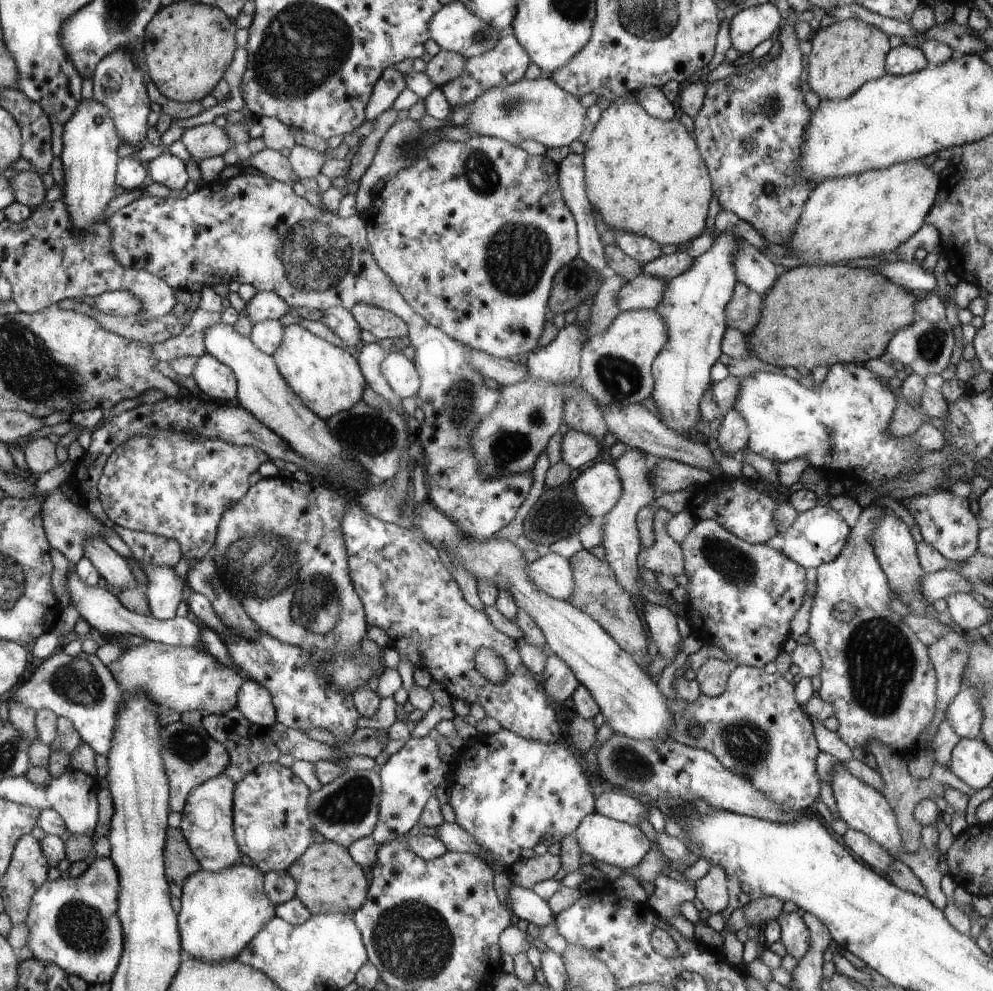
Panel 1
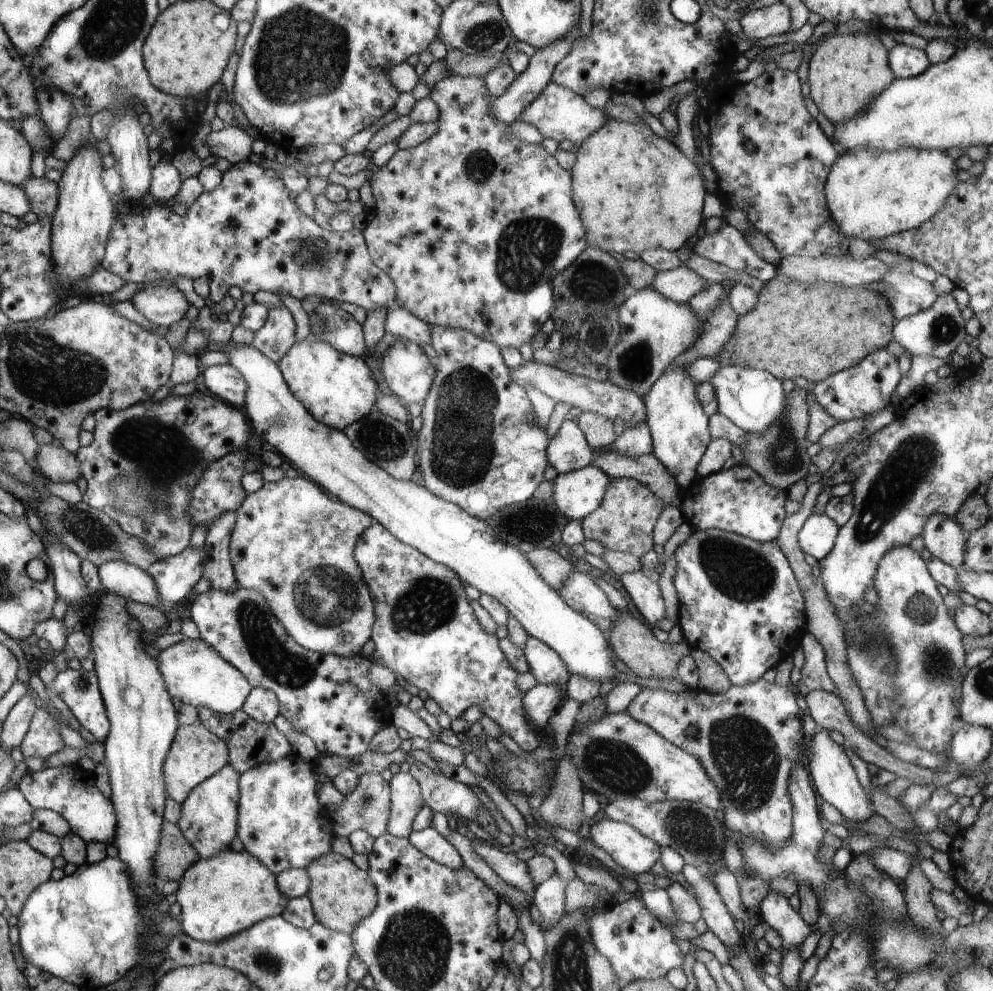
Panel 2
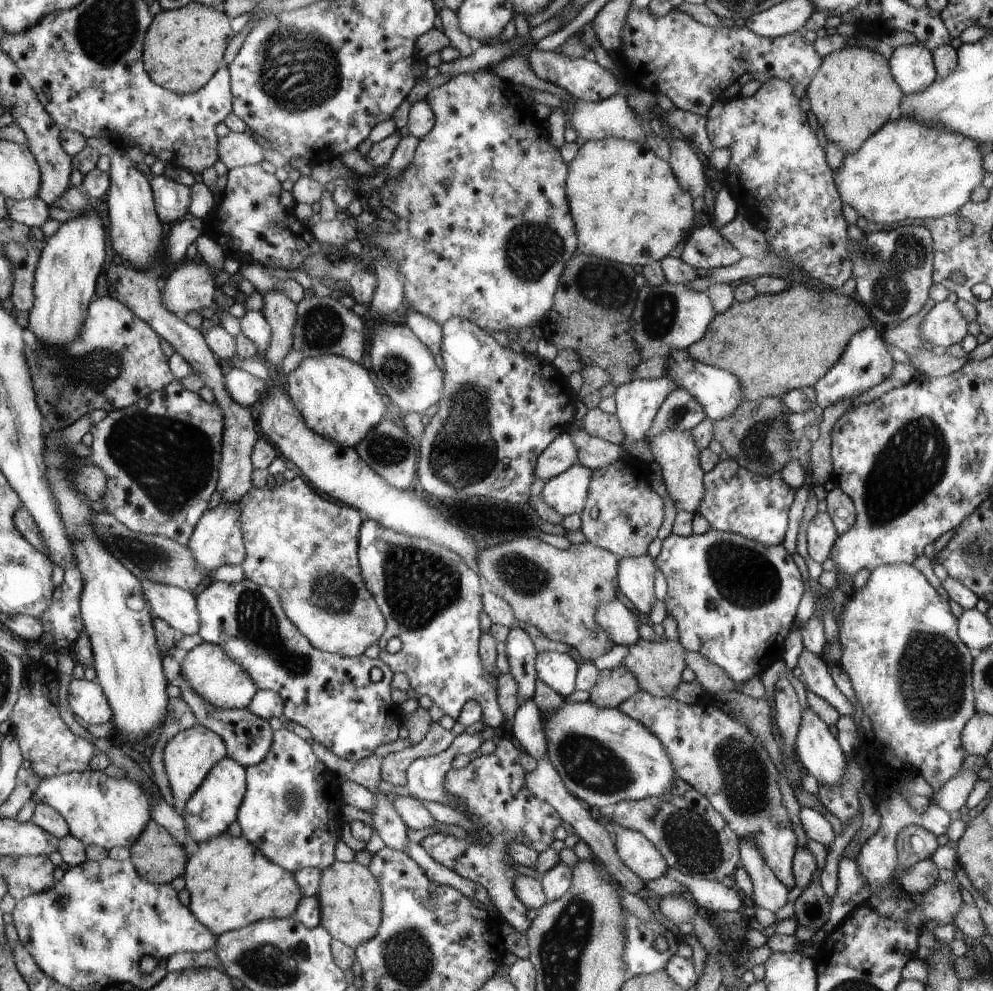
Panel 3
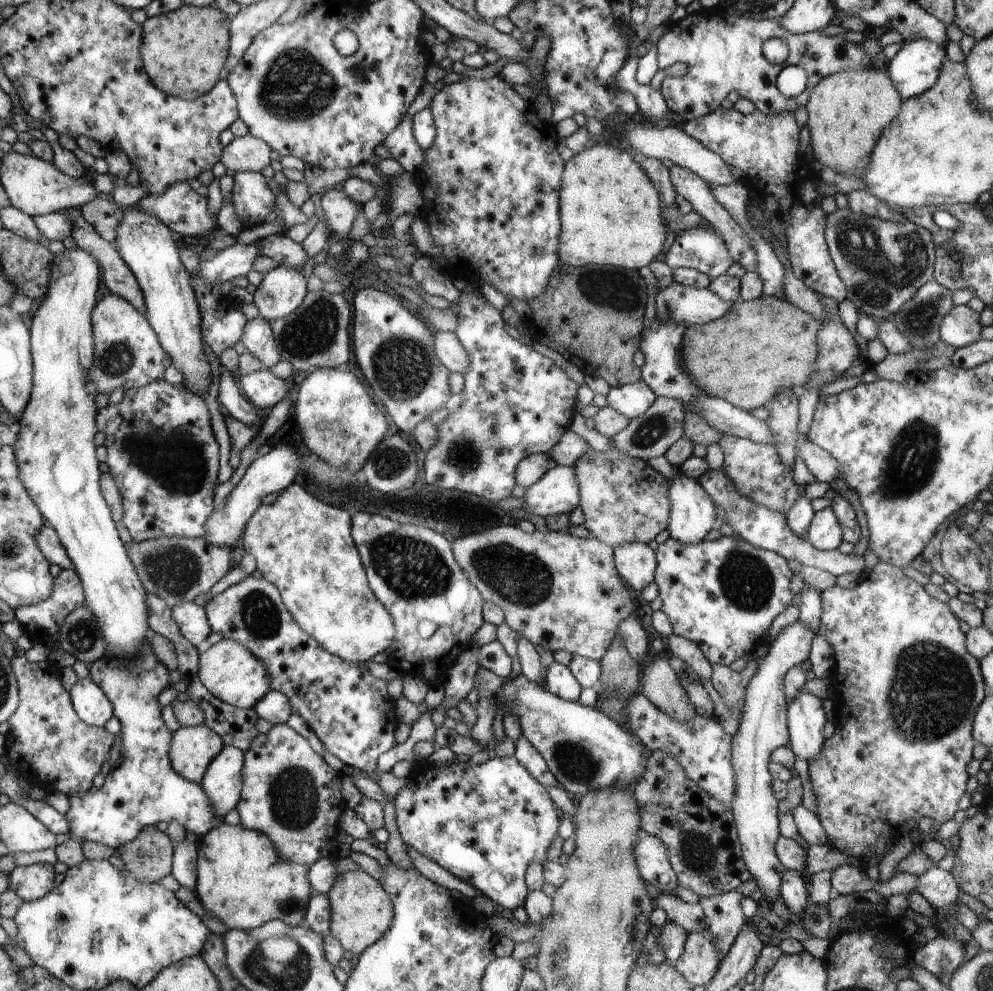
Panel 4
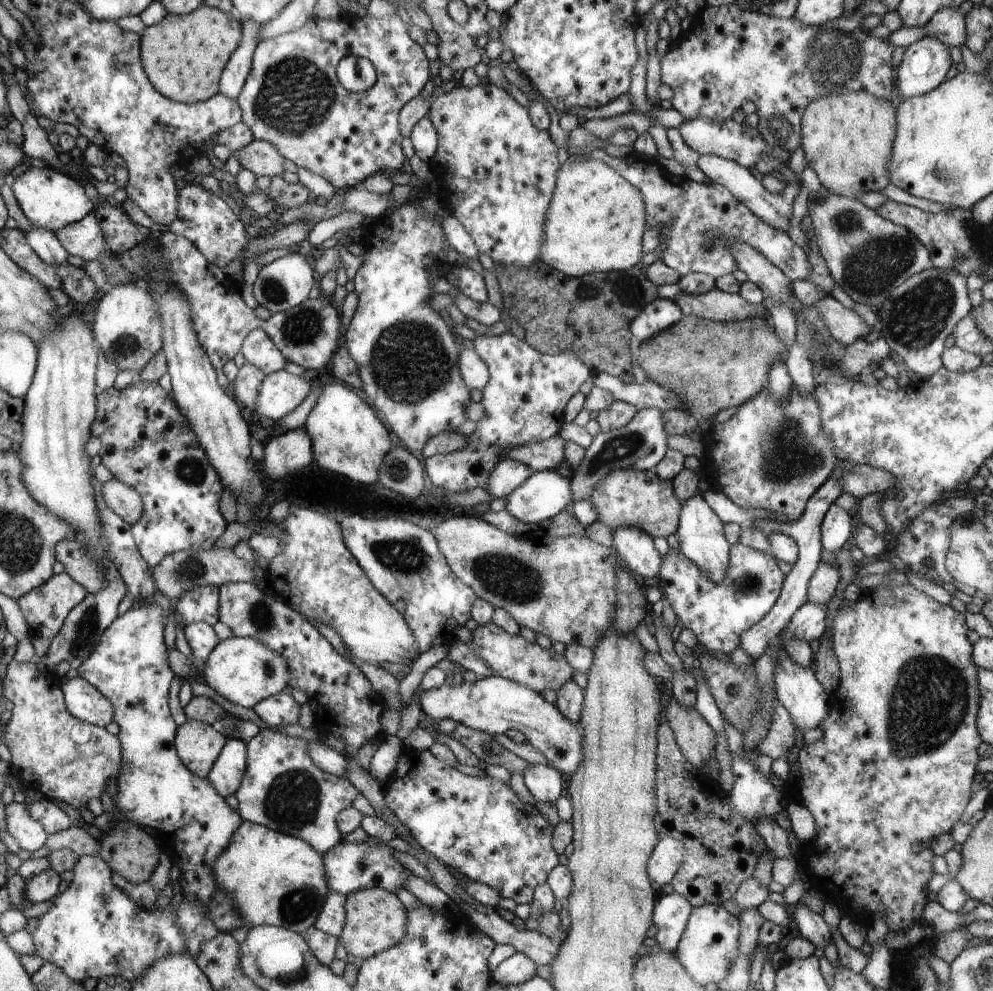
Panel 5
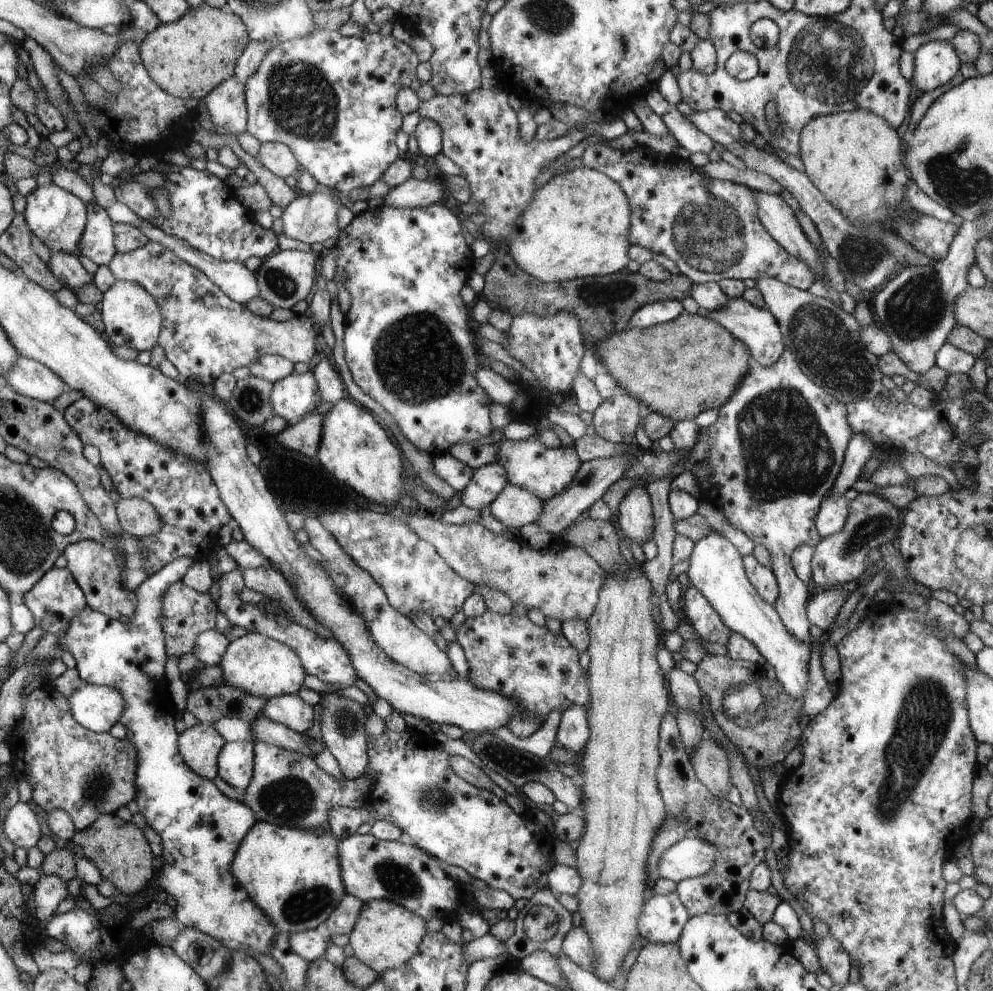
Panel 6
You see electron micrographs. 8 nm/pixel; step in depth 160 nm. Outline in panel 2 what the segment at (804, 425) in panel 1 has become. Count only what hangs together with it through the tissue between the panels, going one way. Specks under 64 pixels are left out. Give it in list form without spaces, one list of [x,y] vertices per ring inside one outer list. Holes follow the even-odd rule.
[[[882,348],[868,354],[864,360],[860,360],[851,368],[836,372],[816,383],[815,400],[818,401],[820,408],[837,423],[866,418],[892,404],[891,397],[894,396],[901,376],[897,358],[890,354],[887,348]],[[733,365],[720,368],[710,380],[714,384],[717,413],[726,416],[737,428],[747,434],[764,434],[774,428],[774,422],[782,418],[782,412],[788,410],[788,395],[784,392],[782,380],[764,370],[736,367]]]

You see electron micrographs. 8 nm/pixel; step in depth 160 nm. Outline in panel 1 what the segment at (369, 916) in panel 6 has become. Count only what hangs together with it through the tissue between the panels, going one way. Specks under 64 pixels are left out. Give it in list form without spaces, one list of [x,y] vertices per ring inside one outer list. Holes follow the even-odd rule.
[[[332,841],[314,843],[286,872],[297,884],[298,900],[301,900],[313,915],[340,913],[352,917],[368,899],[369,884],[364,869],[353,859],[345,846]]]

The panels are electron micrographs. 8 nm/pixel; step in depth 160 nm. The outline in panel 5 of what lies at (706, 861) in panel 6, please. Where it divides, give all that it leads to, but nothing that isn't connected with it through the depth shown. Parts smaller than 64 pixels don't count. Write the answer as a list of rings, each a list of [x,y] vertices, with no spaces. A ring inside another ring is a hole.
[[[660,837],[649,859],[649,878],[662,888],[673,882],[683,863],[685,863],[685,846],[682,842],[673,837]]]

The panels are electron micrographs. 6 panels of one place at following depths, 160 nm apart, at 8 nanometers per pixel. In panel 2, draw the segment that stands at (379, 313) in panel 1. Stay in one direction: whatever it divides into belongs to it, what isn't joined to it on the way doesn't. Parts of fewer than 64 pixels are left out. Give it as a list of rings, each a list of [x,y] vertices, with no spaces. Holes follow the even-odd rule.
[[[401,307],[388,309],[384,330],[388,339],[402,339],[416,344],[430,344],[432,328],[420,318]]]

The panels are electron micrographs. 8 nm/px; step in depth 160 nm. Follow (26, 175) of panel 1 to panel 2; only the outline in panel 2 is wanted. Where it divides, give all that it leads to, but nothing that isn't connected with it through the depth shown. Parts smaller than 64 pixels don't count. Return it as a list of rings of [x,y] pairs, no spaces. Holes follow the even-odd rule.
[[[46,176],[42,178],[33,178],[22,186],[26,196],[32,202],[33,213],[40,216],[54,217],[58,205],[58,194],[60,190],[58,183],[48,179]]]

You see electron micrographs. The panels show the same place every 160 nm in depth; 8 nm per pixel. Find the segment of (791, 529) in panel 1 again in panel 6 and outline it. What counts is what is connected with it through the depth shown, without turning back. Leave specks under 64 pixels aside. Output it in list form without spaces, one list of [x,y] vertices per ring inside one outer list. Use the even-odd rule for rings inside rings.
[[[834,494],[821,503],[815,517],[816,531],[821,539],[834,536],[842,532],[842,528],[846,528],[849,516],[848,500],[849,495]]]

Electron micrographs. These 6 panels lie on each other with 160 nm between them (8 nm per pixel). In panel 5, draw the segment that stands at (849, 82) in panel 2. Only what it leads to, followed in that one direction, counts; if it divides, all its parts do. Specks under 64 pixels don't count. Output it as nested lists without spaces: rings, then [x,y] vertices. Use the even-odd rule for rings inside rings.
[[[836,88],[834,92],[812,100],[804,112],[801,122],[801,148],[806,155],[806,163],[816,172],[823,189],[831,194],[857,200],[864,192],[884,190],[890,184],[888,162],[896,133],[897,110],[890,100],[872,96],[866,90],[850,92],[846,88]]]

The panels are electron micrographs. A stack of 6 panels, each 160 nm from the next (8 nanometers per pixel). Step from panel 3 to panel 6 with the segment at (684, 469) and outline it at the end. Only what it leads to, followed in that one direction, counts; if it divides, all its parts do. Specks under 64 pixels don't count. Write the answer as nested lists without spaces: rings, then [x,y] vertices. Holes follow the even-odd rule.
[[[714,530],[706,532],[706,536],[694,542],[694,552],[686,572],[690,583],[710,602],[710,606],[718,612],[726,627],[732,633],[744,636],[764,656],[766,662],[774,667],[776,680],[782,690],[794,700],[804,698],[806,688],[810,686],[808,668],[814,643],[812,641],[811,644],[804,644],[790,636],[773,604],[762,600],[748,580],[742,558],[732,542]]]

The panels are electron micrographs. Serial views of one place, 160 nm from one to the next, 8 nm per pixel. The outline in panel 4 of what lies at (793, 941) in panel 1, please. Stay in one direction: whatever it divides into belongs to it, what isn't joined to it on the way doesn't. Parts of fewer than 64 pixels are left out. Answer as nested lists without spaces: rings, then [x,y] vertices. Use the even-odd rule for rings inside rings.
[[[800,620],[786,626],[774,640],[769,641],[768,653],[759,660],[760,668],[751,676],[750,683],[746,688],[746,696],[744,698],[744,714],[740,718],[738,732],[732,737],[732,765],[734,766],[734,774],[736,774],[736,791],[734,802],[732,802],[732,813],[734,823],[742,852],[742,860],[751,879],[757,883],[760,892],[758,896],[764,896],[767,901],[773,903],[778,896],[781,888],[781,875],[787,870],[777,858],[775,846],[780,838],[779,822],[778,822],[778,800],[774,798],[772,792],[772,777],[769,774],[768,762],[771,760],[772,752],[789,743],[789,733],[786,715],[786,699],[783,696],[782,678],[786,676],[786,672],[792,665],[800,665],[809,658],[811,643],[814,640],[814,632],[810,632]]]

